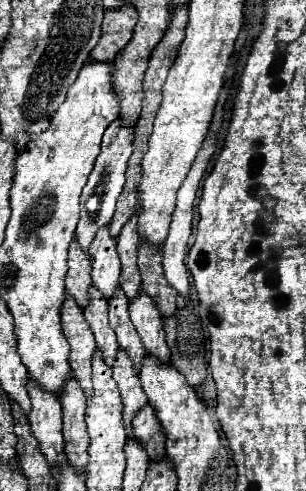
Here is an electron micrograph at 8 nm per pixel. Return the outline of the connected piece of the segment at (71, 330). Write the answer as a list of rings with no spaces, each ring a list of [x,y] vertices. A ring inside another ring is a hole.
[[[66,294],[62,304],[62,330],[70,342],[70,368],[74,372],[74,378],[80,382],[86,398],[90,398],[90,360],[96,348],[96,340],[90,332],[82,308],[70,294]]]

